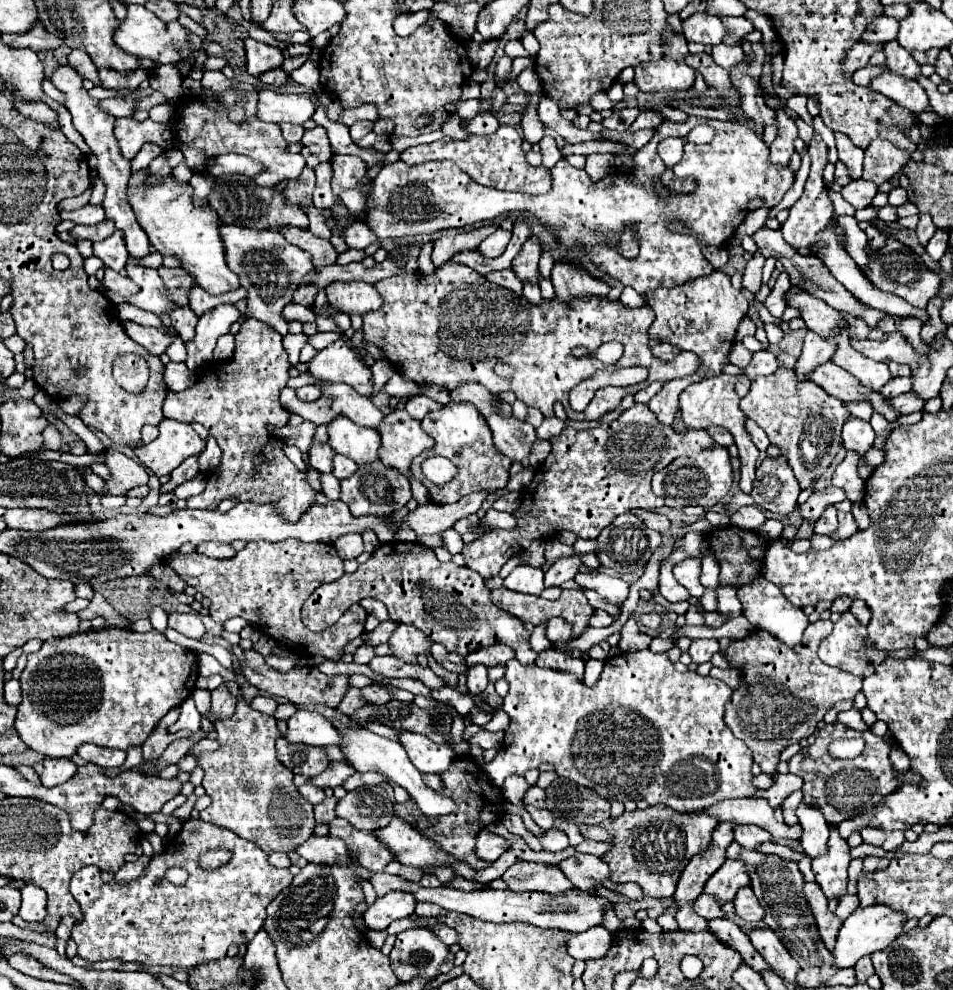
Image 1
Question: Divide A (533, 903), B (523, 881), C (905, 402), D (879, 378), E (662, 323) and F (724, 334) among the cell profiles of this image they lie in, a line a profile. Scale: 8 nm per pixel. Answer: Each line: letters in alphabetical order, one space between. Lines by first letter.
A
B
C
D
E F

